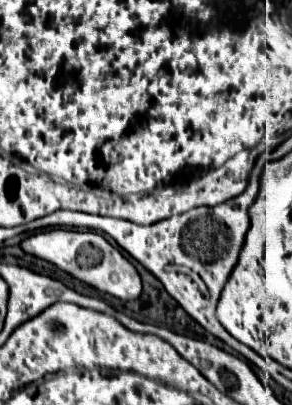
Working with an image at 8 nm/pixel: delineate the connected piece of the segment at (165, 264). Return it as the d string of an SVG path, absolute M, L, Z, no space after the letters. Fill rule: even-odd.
M237 200L223 202L219 206L207 208L193 208L189 212L183 212L181 216L171 216L167 220L161 220L151 226L139 226L129 220L119 220L119 218L107 218L107 216L93 216L93 214L83 214L83 212L53 212L49 216L43 216L35 222L41 222L41 226L69 226L69 228L85 228L85 230L97 230L109 234L123 250L127 250L137 262L141 262L151 274L155 274L165 290L181 304L181 308L197 320L205 330L209 330L213 336L229 344L233 350L243 354L245 358L253 358L257 366L261 364L261 356L235 340L217 320L215 316L215 304L219 300L219 294L229 278L229 272L237 264L237 256L245 238L245 210L235 208ZM181 270L193 270L195 274L201 276L201 280L207 284L207 296L201 294L199 286L191 280L191 276L183 274Z

